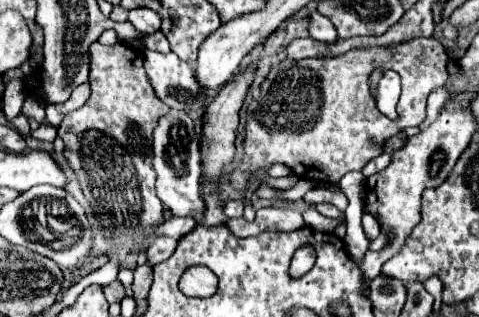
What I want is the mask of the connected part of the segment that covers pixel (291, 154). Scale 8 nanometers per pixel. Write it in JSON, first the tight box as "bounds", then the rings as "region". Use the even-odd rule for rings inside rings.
{"bounds":[232,37,448,189],"region":[[[418,37],[402,45],[394,47],[370,47],[370,49],[352,49],[344,55],[330,59],[300,59],[290,61],[284,59],[274,69],[270,69],[268,77],[260,87],[260,99],[254,99],[248,105],[248,125],[246,125],[246,159],[244,163],[232,171],[232,183],[236,189],[244,189],[248,177],[258,169],[268,169],[274,163],[288,165],[298,177],[316,179],[316,181],[340,181],[348,171],[360,171],[372,157],[380,155],[384,149],[384,141],[392,135],[398,135],[406,127],[418,127],[426,119],[426,97],[432,89],[444,85],[448,81],[446,73],[448,55],[444,45],[430,37]],[[374,67],[382,71],[394,69],[402,77],[402,95],[398,101],[398,121],[390,121],[384,117],[368,91],[368,75]]]}

